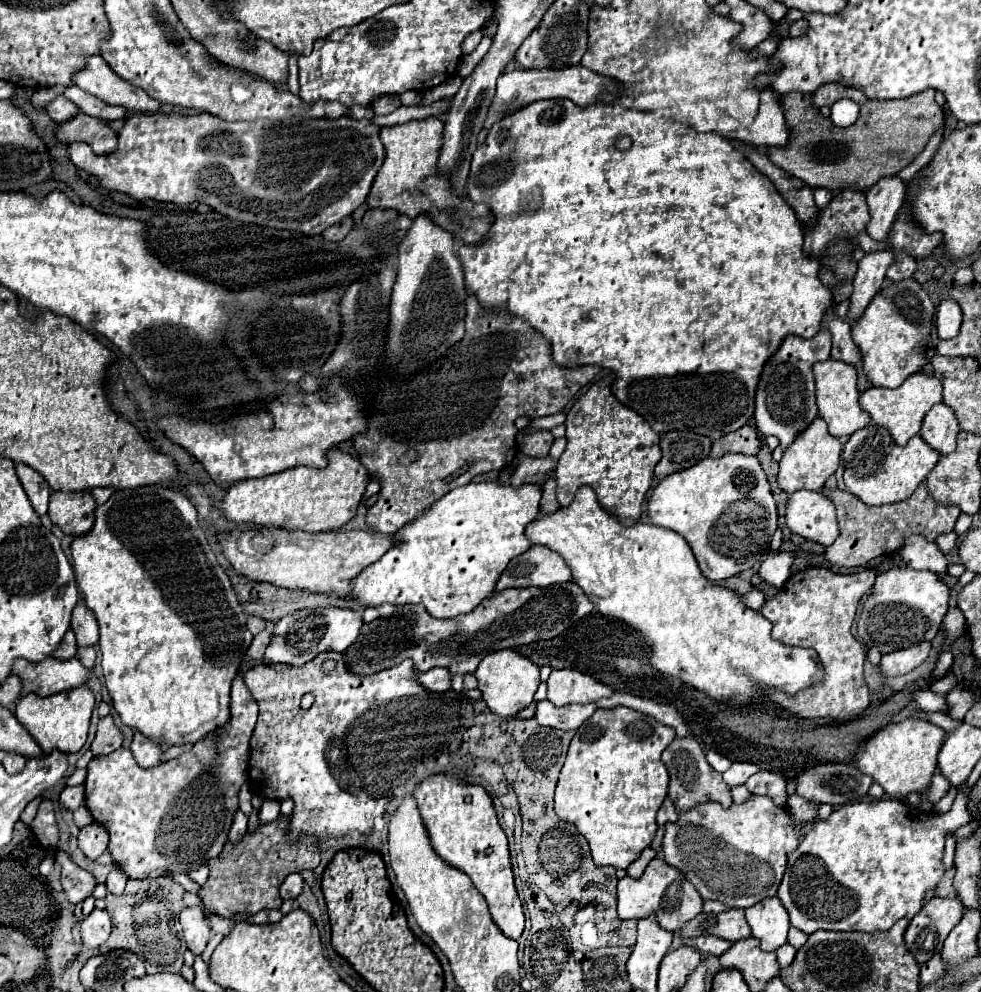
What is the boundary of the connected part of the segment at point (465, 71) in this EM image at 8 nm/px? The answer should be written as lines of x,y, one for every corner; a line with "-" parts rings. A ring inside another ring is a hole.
482,38
482,42
478,44
478,48
472,52
472,54
468,54
468,56
462,56
462,60
460,60
460,66
458,66
458,70
456,70
456,74
458,76
468,76
470,72
472,72
472,68
482,60
482,56
488,52
488,48
490,48
490,44
492,44
492,40
490,38

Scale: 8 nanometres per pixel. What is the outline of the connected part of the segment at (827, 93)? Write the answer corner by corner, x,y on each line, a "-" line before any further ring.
830,82
830,84
824,84
816,92
810,94
810,106
816,108
816,110
820,110
824,106
832,106
834,102
838,102
842,98
850,98
850,100
854,100
858,104
868,102
868,98
860,90
850,88
850,86
842,86
838,82

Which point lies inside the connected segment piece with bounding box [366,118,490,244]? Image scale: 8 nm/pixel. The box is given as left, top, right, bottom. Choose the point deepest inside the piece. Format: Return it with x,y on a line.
411,149

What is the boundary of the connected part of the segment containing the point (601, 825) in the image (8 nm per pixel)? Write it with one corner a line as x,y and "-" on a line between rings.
616,706
616,710
596,710
596,714
592,714
592,718
576,730
556,786
554,810
560,820
572,822
588,840
592,858
598,866
626,870
640,856
640,852
650,846
658,828
656,812
668,792
668,772
660,760
660,754
672,740
674,730
670,726
658,724
652,716
642,712
620,706

